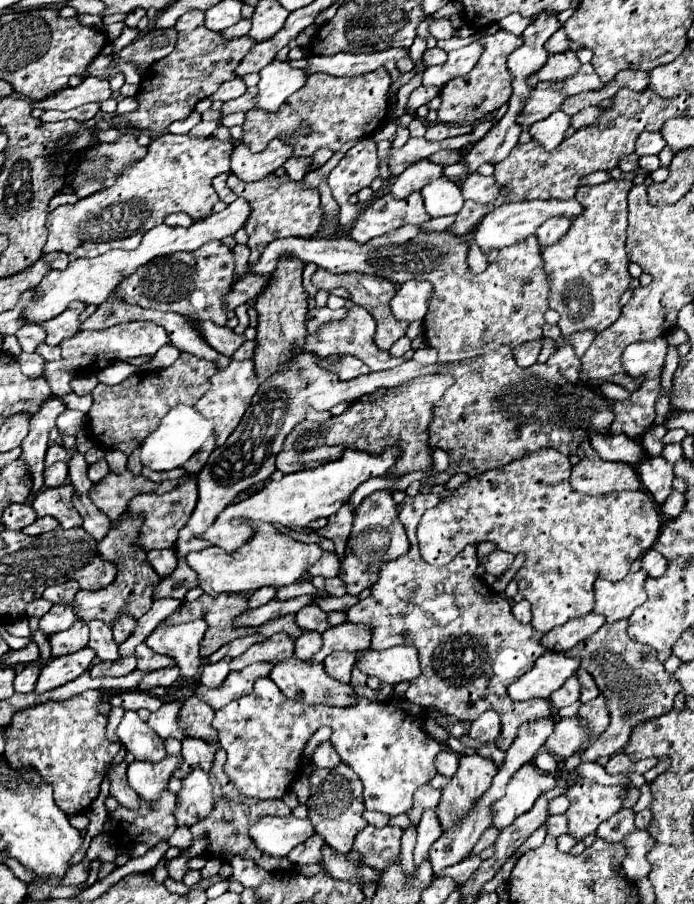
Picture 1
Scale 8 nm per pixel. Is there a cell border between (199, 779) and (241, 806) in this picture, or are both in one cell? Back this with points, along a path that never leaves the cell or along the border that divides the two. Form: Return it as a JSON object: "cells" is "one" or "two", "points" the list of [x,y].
{"cells":"two","points":[[190,828],[198,823],[198,821],[208,817],[214,810],[214,786],[210,781],[209,772]]}

